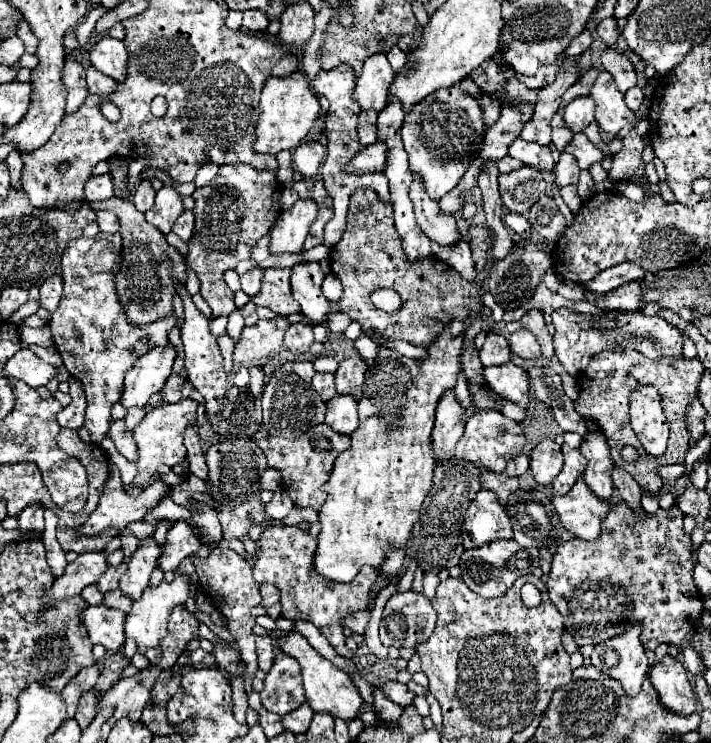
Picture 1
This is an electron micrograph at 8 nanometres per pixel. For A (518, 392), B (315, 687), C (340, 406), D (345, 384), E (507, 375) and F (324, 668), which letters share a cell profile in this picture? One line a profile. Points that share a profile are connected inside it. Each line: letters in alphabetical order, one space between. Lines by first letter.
A E
B F
C
D

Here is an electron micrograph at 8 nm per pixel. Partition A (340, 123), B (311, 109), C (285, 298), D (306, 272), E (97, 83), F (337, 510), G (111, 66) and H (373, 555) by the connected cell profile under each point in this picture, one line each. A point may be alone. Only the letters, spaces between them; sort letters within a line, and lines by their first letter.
A
B
C
D
E
F H
G

